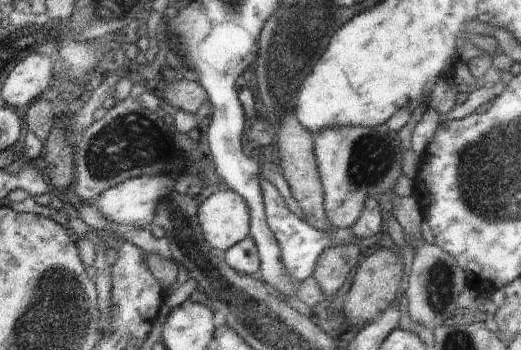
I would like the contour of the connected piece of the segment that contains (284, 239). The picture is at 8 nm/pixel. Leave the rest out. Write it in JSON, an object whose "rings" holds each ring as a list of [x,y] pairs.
{"rings":[[[262,169],[260,186],[264,199],[264,208],[266,211],[266,220],[269,229],[275,234],[275,239],[280,247],[280,254],[284,261],[286,270],[292,278],[298,282],[307,279],[314,272],[318,257],[327,249],[333,246],[346,246],[347,244],[359,243],[361,239],[356,238],[351,228],[335,228],[328,230],[320,230],[319,228],[310,226],[307,222],[302,221],[289,210],[283,196],[279,194],[277,188],[263,176]]]}

